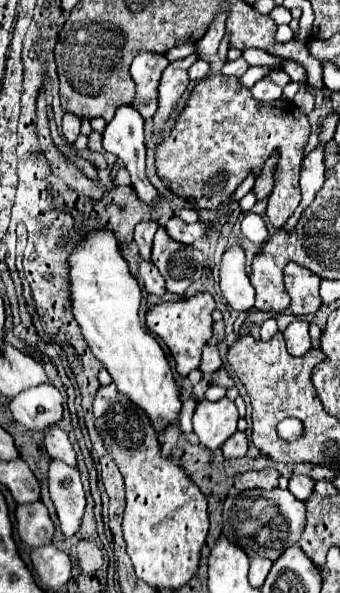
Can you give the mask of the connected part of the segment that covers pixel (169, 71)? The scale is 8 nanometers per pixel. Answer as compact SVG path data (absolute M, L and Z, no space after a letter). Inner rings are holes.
M191 54L183 60L171 62L161 76L161 84L159 84L159 110L157 114L151 118L153 128L161 130L165 126L165 120L169 118L169 114L175 110L179 98L183 96L183 92L187 90L189 78L187 78L187 70L189 66L197 60L197 54Z

